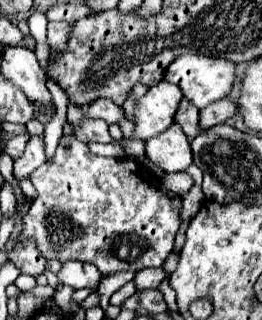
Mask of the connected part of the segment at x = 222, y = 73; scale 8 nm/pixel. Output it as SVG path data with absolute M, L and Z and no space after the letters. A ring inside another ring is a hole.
M181 55L167 67L165 81L175 83L185 99L189 99L197 109L203 109L209 103L229 95L235 81L235 63L227 63L225 59L215 59L207 55Z

